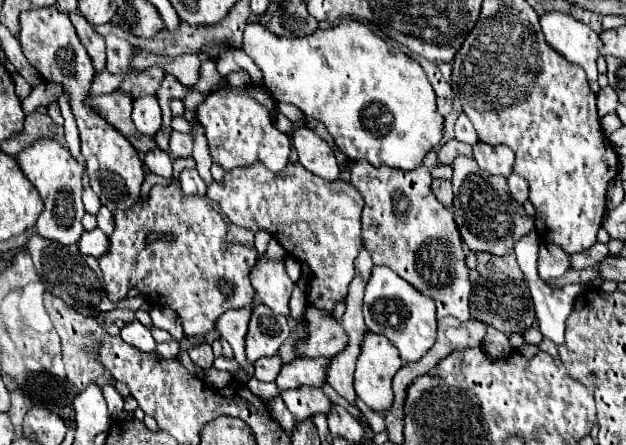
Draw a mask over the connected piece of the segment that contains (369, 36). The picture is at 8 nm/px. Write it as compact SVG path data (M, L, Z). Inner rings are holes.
M357 20L341 22L329 30L317 30L305 38L279 38L257 22L243 32L245 54L261 68L263 84L277 102L295 104L307 116L321 120L335 138L341 152L351 160L367 160L373 166L413 170L443 136L443 116L435 106L435 92L423 68L399 48L375 36Z

